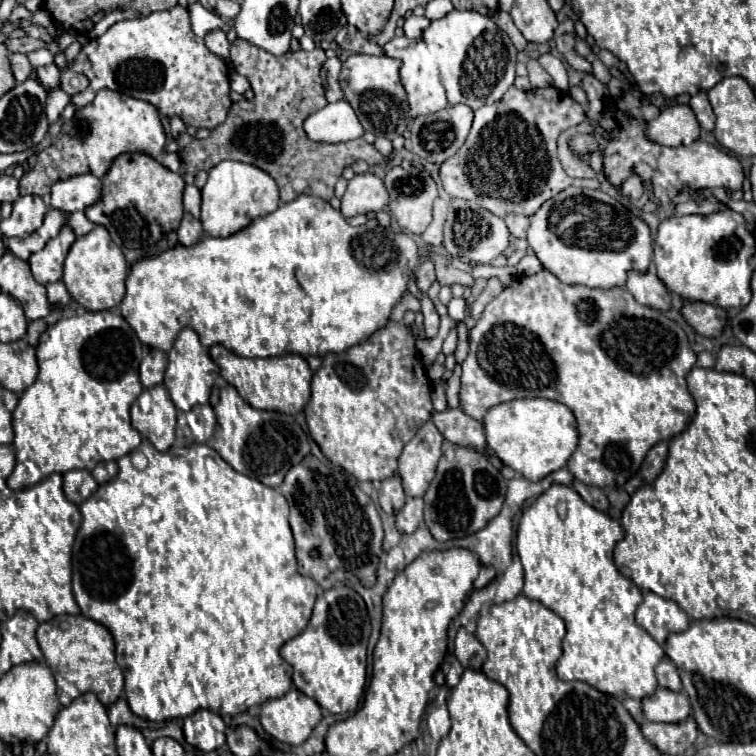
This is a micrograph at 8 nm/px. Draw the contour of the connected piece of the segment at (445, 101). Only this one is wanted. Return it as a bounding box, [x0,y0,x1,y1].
[383,9,517,117]

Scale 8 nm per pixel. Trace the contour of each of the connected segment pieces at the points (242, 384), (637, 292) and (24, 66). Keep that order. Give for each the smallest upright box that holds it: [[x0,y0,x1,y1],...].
[[209,345,313,415],[627,271,671,311],[9,53,33,83]]

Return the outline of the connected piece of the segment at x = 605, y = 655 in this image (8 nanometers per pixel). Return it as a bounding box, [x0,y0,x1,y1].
[515,483,665,699]

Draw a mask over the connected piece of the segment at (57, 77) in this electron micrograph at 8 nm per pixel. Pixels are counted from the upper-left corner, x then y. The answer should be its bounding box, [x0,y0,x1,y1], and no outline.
[37,65,61,91]

